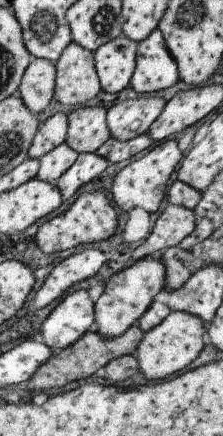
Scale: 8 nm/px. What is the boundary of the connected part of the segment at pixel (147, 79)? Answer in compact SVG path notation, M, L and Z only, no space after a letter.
M160 29L138 43L130 86L140 94L164 90L179 80L177 62L170 54Z

